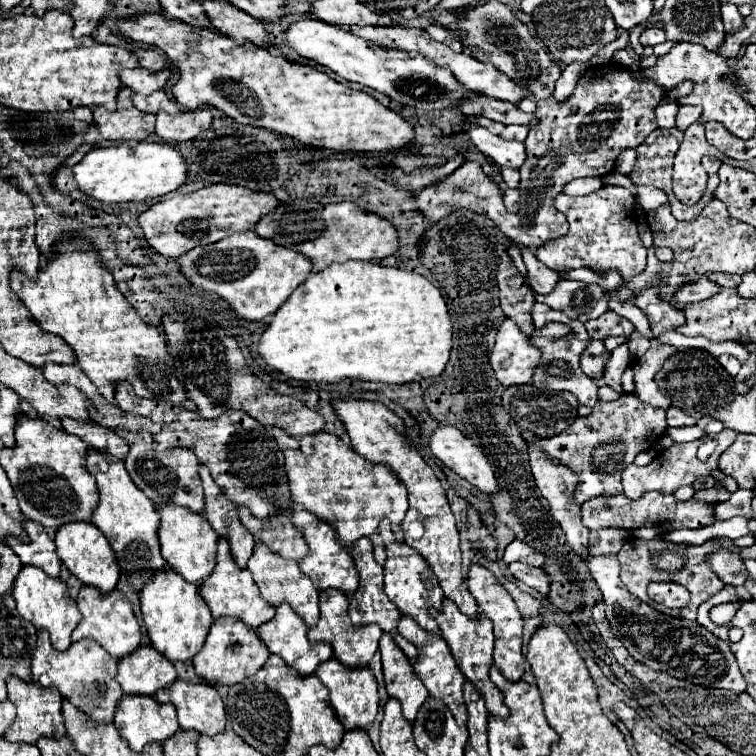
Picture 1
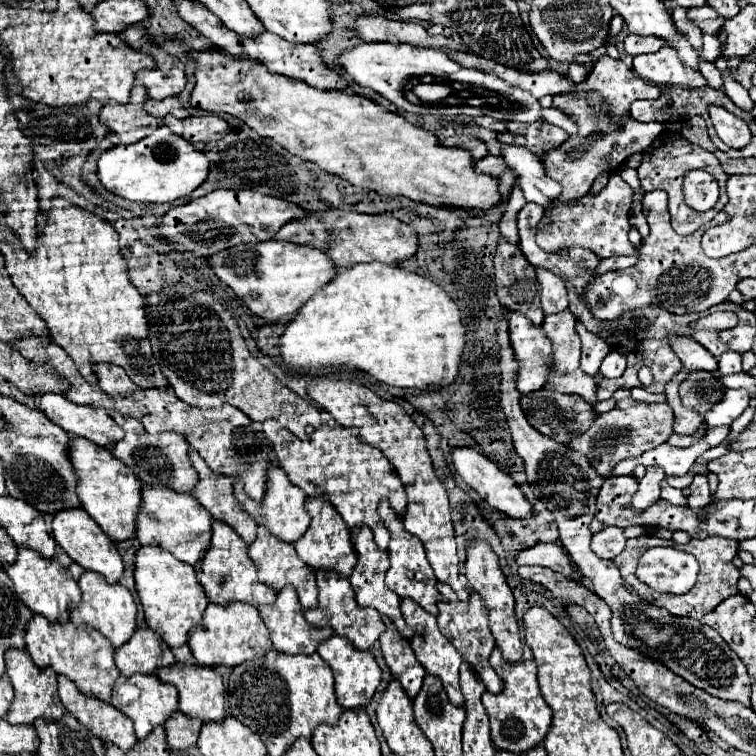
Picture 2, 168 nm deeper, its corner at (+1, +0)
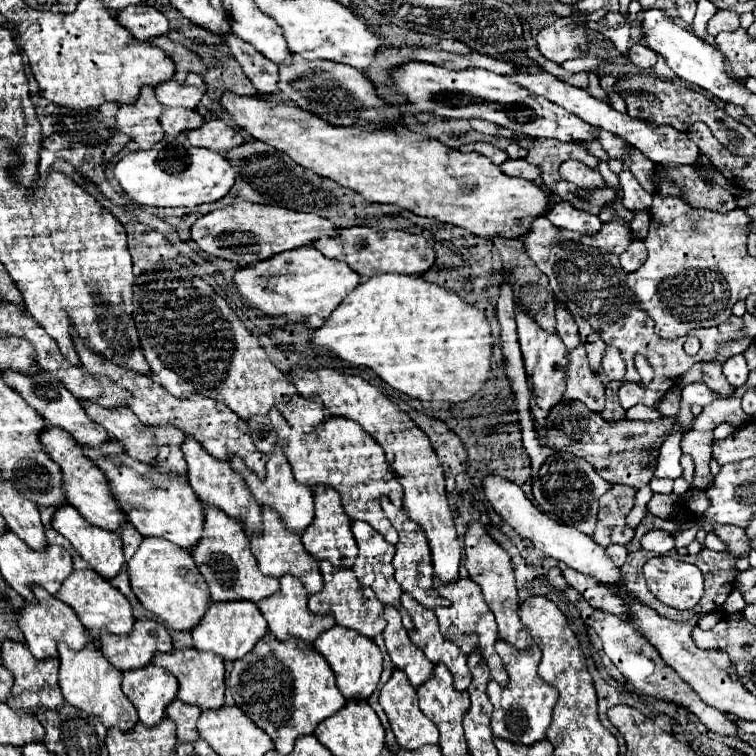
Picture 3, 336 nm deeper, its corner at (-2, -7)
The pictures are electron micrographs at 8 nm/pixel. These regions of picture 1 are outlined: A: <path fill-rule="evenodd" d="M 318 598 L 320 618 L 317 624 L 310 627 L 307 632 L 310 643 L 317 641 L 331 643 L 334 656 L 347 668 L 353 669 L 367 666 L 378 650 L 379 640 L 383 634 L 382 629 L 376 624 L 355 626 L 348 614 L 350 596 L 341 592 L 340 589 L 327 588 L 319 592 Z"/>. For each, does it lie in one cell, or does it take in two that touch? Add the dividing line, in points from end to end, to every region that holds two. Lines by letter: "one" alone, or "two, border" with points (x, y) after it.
A: one

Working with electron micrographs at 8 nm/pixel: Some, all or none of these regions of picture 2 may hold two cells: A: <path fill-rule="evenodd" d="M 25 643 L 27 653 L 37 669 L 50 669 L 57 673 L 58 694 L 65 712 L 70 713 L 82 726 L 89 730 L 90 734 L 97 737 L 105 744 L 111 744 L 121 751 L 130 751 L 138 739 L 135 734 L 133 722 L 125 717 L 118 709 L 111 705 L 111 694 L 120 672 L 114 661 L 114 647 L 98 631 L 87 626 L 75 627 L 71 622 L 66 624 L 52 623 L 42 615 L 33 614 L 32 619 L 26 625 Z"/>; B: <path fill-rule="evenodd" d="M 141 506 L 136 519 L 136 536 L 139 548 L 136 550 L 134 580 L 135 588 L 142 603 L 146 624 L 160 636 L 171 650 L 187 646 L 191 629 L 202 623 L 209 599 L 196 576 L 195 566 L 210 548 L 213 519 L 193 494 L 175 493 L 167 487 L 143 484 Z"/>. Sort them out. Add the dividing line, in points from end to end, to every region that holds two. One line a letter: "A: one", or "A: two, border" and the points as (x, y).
A: two, border (57, 676), (65, 676), (80, 692), (110, 704)
B: two, border (139, 546), (141, 544), (154, 543), (160, 548), (171, 552), (179, 560), (194, 566)

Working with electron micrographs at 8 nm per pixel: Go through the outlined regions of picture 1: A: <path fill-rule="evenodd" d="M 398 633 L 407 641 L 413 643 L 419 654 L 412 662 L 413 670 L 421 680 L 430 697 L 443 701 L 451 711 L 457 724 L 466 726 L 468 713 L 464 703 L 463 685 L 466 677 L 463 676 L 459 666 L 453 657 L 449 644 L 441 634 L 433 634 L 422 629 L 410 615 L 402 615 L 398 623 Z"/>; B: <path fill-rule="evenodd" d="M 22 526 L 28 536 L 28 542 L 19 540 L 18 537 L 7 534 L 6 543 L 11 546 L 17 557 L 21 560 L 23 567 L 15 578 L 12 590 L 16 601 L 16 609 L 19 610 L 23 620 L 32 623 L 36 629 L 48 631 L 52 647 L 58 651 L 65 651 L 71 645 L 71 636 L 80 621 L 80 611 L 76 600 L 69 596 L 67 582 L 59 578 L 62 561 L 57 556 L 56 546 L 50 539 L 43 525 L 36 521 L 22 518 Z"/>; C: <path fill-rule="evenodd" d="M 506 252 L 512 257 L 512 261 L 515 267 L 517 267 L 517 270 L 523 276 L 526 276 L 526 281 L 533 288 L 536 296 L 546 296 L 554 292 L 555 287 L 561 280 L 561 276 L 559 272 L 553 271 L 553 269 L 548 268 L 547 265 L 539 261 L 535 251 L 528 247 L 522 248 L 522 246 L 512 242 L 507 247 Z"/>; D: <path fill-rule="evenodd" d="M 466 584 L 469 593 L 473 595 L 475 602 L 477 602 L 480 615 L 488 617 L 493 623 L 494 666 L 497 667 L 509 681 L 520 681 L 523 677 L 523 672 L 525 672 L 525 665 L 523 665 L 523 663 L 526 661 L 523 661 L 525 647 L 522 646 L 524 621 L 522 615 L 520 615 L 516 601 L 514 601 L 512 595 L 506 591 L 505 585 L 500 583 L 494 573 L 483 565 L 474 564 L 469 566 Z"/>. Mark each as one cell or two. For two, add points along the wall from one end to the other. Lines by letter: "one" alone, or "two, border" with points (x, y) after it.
A: one
B: two, border (23, 566), (32, 564), (38, 566), (51, 576), (58, 577)
C: two, border (522, 248), (521, 256), (525, 265), (526, 275)
D: one

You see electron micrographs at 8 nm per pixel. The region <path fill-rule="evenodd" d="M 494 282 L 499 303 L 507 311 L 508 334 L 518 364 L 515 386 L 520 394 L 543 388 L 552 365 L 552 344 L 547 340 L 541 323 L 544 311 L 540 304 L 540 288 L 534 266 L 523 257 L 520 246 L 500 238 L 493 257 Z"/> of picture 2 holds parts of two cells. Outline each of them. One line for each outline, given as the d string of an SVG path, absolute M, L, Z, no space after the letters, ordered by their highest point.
M500 238L493 257L494 282L496 296L502 307L509 311L518 311L527 317L534 325L541 326L544 320L544 311L540 304L540 288L534 271L534 266L523 257L520 246L511 244Z
M518 311L507 312L508 334L514 358L518 364L515 386L520 394L543 388L552 365L552 344L547 340L542 326L534 325Z

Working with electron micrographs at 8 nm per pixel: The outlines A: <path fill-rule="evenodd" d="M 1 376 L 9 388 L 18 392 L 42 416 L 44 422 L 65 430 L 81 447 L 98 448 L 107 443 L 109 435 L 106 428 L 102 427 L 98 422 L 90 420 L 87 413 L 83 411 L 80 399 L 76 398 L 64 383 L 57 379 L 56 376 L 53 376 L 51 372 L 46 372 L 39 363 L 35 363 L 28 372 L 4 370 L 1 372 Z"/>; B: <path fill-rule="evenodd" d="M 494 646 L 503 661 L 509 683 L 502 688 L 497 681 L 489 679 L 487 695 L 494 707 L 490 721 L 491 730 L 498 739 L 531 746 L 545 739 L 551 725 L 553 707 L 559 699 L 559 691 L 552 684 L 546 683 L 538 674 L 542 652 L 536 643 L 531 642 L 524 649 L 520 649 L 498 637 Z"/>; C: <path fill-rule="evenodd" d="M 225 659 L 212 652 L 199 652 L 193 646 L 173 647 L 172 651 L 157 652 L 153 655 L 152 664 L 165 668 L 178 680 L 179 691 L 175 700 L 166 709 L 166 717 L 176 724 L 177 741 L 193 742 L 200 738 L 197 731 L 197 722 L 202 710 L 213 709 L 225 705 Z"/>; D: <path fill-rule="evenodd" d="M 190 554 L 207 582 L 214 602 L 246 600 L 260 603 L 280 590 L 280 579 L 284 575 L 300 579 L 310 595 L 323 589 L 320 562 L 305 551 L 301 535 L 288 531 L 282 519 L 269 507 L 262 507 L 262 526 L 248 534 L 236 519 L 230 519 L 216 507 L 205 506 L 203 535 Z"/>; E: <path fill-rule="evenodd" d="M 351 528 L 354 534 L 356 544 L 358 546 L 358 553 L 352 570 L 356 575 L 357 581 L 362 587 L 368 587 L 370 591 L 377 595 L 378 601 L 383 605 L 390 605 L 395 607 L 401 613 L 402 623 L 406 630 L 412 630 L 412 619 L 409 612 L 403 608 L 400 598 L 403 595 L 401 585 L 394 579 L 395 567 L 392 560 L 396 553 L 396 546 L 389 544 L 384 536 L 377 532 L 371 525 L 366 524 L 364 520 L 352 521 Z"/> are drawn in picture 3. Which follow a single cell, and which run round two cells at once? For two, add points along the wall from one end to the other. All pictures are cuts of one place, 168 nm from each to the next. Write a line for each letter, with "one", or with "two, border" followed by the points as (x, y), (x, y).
A: one
B: one
C: two, border (176, 697), (184, 703), (190, 703), (202, 709)
D: two, border (249, 534), (250, 551), (255, 558), (257, 567), (265, 574), (279, 579)
E: one

